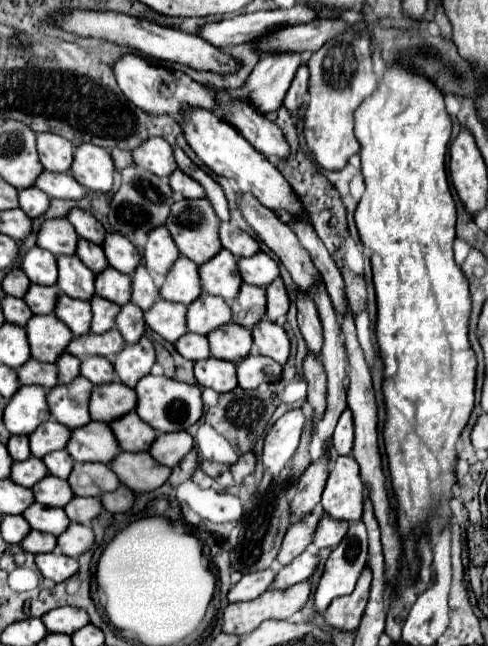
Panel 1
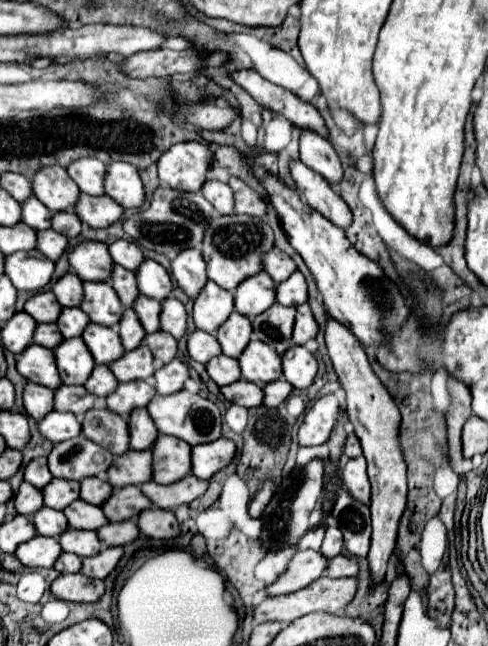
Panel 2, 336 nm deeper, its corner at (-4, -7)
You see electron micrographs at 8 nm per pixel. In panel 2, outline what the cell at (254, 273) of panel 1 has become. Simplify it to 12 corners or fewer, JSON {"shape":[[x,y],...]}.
{"shape":[[301,271],[277,283],[277,303],[297,307],[307,301]]}

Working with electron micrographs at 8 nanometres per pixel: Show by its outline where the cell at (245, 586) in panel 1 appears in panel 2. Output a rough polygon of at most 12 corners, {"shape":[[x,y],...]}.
{"shape":[[297,551],[287,571],[265,591],[269,597],[299,591],[323,575],[319,551]]}

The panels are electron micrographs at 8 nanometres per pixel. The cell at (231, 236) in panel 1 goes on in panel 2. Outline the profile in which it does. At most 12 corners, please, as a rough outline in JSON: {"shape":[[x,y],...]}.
{"shape":[[277,247],[263,259],[263,271],[275,283],[285,281],[297,267]]}

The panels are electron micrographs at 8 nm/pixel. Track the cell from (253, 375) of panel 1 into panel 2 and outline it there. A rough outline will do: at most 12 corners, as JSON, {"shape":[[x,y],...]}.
{"shape":[[283,377],[267,383],[263,403],[277,407],[293,389]]}

